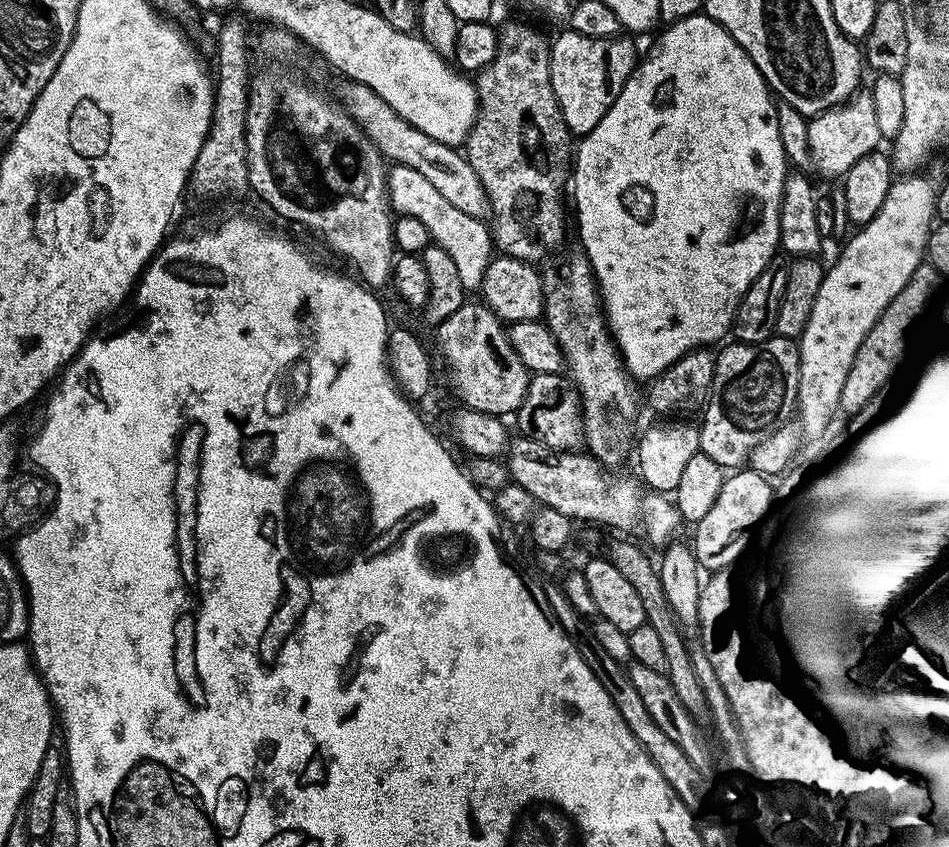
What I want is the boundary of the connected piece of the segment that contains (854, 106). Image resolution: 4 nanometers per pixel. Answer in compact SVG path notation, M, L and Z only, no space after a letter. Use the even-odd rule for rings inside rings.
M858 90L843 104L827 108L808 122L808 149L812 168L824 176L843 177L858 158L881 147L882 137L878 130L878 117L874 114L874 100L871 91Z

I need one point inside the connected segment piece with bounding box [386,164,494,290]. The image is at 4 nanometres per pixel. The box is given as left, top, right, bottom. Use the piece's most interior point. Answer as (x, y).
(468, 240)

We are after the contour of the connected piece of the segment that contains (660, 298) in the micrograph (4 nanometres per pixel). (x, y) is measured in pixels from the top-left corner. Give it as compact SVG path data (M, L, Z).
M687 16L667 25L656 40L648 57L637 63L633 73L622 86L618 98L606 110L602 122L594 126L579 141L574 152L574 184L576 180L576 208L580 211L580 240L582 251L592 263L592 272L600 289L600 298L606 313L608 330L624 358L624 367L633 381L650 382L674 361L701 346L712 346L715 340L723 341L734 324L734 306L740 303L748 288L756 281L762 269L769 267L771 258L778 252L780 242L780 199L784 193L784 179L788 163L778 138L778 118L773 93L764 75L754 62L734 42L734 38L709 16Z

